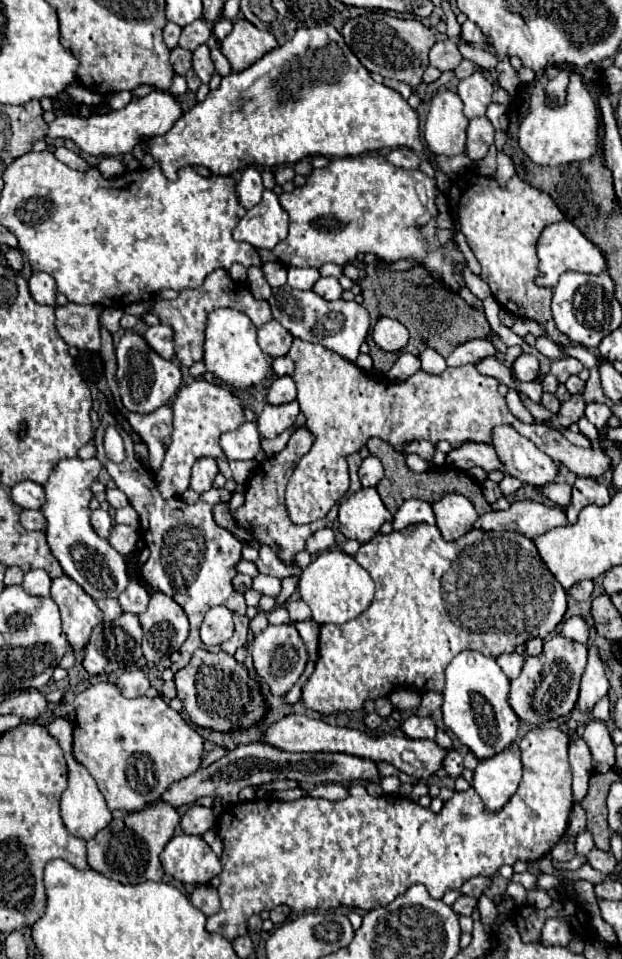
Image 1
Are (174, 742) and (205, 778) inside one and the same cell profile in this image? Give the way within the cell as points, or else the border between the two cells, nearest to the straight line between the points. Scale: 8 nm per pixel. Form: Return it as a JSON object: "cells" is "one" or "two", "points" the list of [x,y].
{"cells":"two","points":[[161,800],[162,795],[176,781],[186,779],[186,777],[189,777],[200,768]]}

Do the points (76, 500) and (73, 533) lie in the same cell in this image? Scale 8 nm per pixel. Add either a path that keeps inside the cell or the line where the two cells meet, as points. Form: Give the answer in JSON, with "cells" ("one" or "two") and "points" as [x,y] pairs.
{"cells":"one","points":[[71,517]]}

